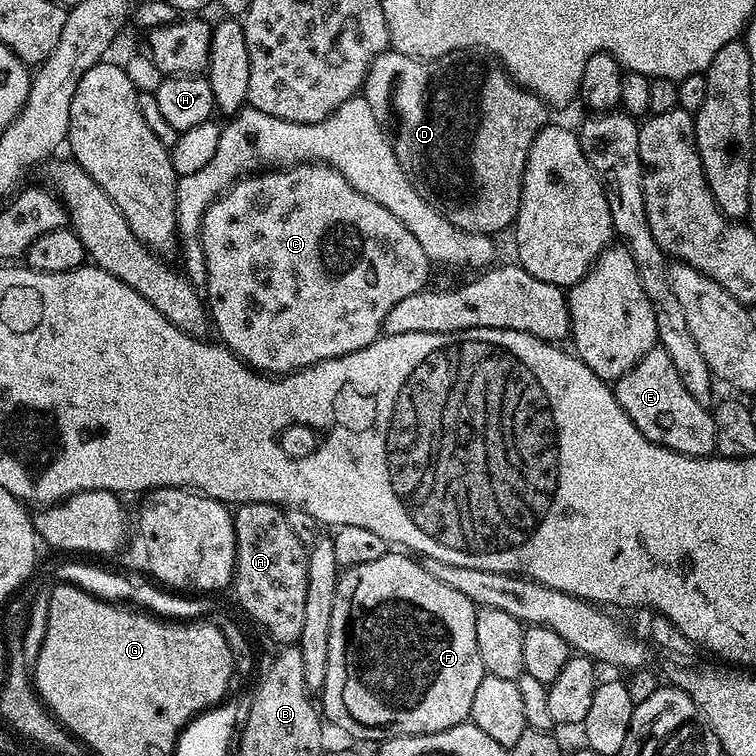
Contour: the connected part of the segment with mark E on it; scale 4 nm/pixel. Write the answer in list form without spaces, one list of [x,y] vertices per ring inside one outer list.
[[[651,348],[640,359],[638,366],[634,366],[634,370],[615,381],[614,391],[618,406],[626,410],[630,422],[634,422],[634,426],[638,426],[638,430],[650,438],[650,442],[687,456],[710,456],[715,453],[711,411],[699,404],[688,393],[686,386],[682,386],[682,378],[678,370],[674,370],[674,362],[670,362],[670,354],[666,354],[664,348]]]

